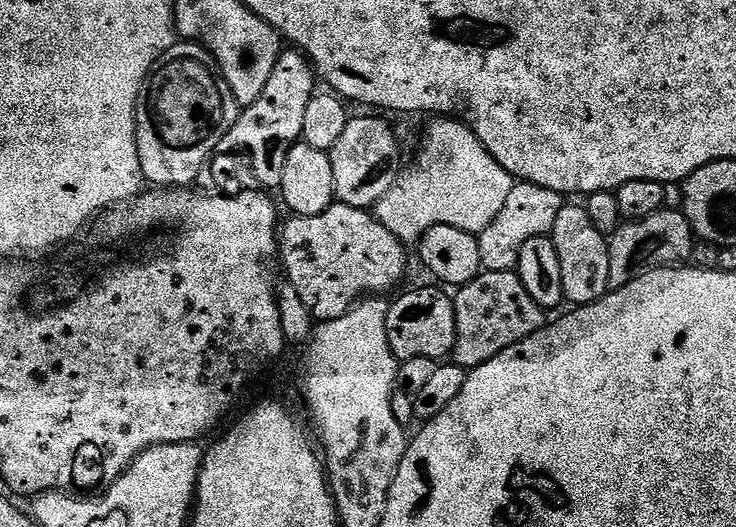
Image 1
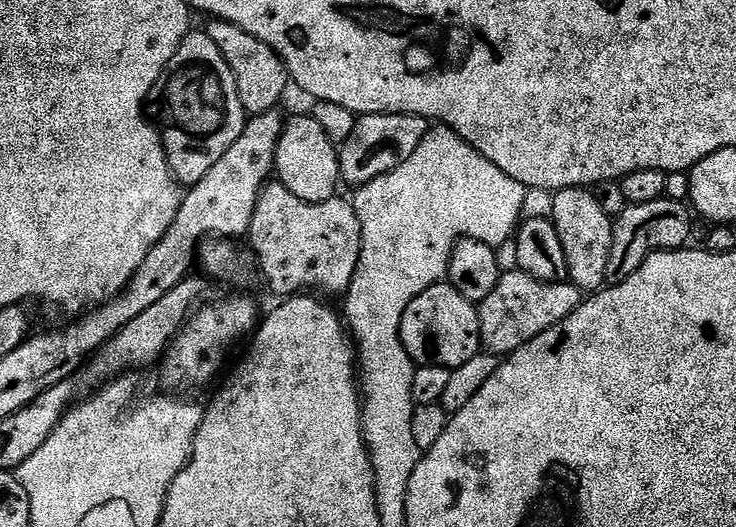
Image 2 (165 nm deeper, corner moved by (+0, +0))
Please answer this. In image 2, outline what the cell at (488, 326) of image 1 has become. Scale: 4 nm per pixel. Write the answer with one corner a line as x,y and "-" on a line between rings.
505,272
493,293
480,303
480,342
491,355
506,358
514,350
526,346
538,334
558,326
582,302
582,293
571,282
547,284
530,274

